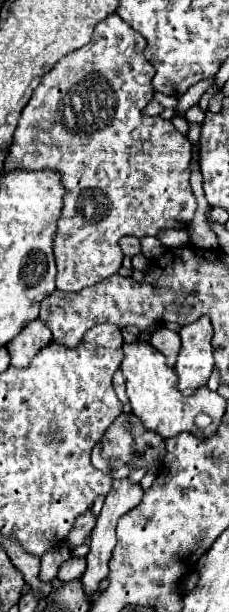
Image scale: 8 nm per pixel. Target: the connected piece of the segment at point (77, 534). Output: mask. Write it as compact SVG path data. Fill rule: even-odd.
M88 509L88 511L82 513L80 517L76 517L76 521L74 521L74 525L72 525L72 529L70 529L68 537L66 537L68 543L70 543L72 547L82 545L82 543L86 541L86 537L90 535L90 531L94 529L94 525L96 525L96 517L94 517L92 509Z

